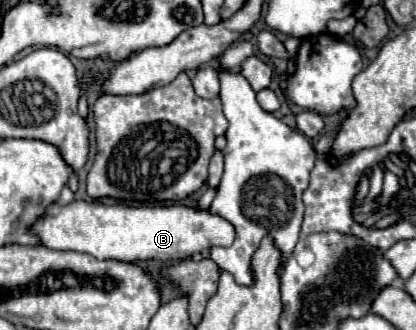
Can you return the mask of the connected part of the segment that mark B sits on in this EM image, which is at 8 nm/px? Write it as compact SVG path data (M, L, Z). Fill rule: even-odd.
M75 200L67 206L53 204L45 218L33 226L41 234L41 242L49 250L73 250L95 256L97 260L185 260L191 254L211 246L231 246L235 230L225 218L181 204L173 206L121 206L101 202Z

